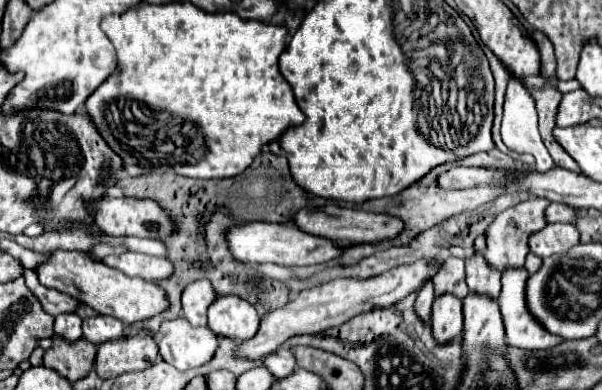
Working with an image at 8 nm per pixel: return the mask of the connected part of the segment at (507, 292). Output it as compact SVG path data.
M524 268L508 270L506 274L502 274L502 294L498 296L498 306L500 306L502 318L504 318L506 338L508 338L508 344L514 348L546 350L564 340L554 338L554 334L546 334L546 330L542 330L542 326L538 326L538 322L534 322L534 318L530 318L530 312L526 310L526 296L524 296L526 294L526 278L528 278L528 272Z

